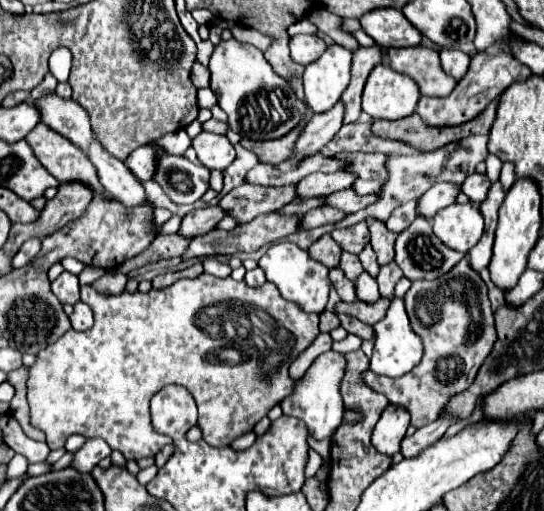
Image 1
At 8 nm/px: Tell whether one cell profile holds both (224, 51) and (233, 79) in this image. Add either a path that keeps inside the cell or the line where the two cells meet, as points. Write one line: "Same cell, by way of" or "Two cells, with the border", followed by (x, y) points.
Same cell, by way of (234, 64)

